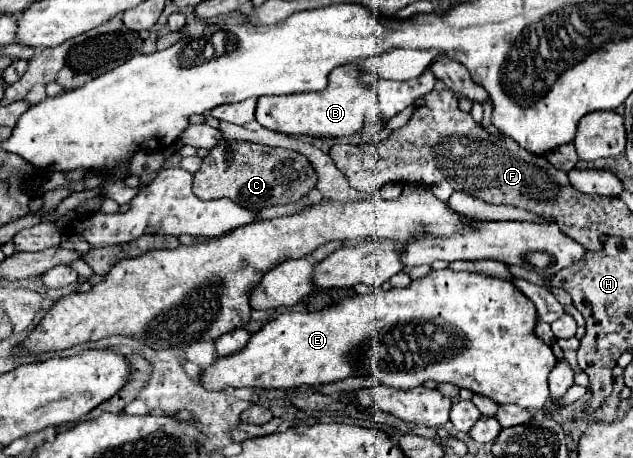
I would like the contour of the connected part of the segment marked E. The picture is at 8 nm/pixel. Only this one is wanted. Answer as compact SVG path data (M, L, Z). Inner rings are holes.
M450 268L432 270L428 276L414 280L406 288L388 292L376 290L366 296L344 298L338 306L320 312L286 312L264 324L246 348L224 358L216 358L214 366L204 370L202 384L208 390L224 388L284 388L320 386L350 376L374 376L380 384L396 390L412 390L426 380L450 382L458 388L482 394L496 404L516 404L524 410L544 410L550 398L548 374L556 366L556 358L536 334L536 306L510 280L492 278L476 272L452 272Z

